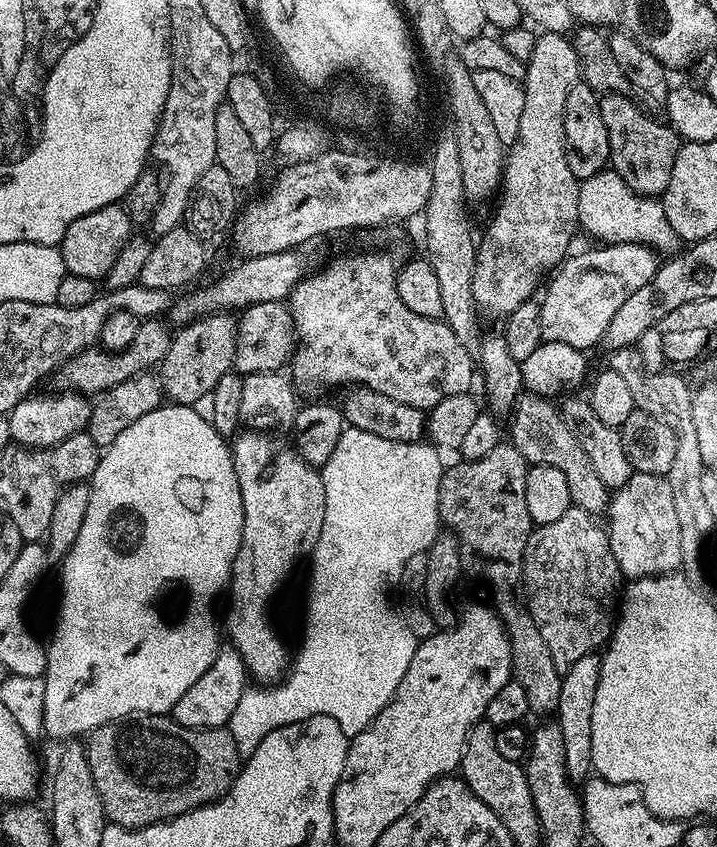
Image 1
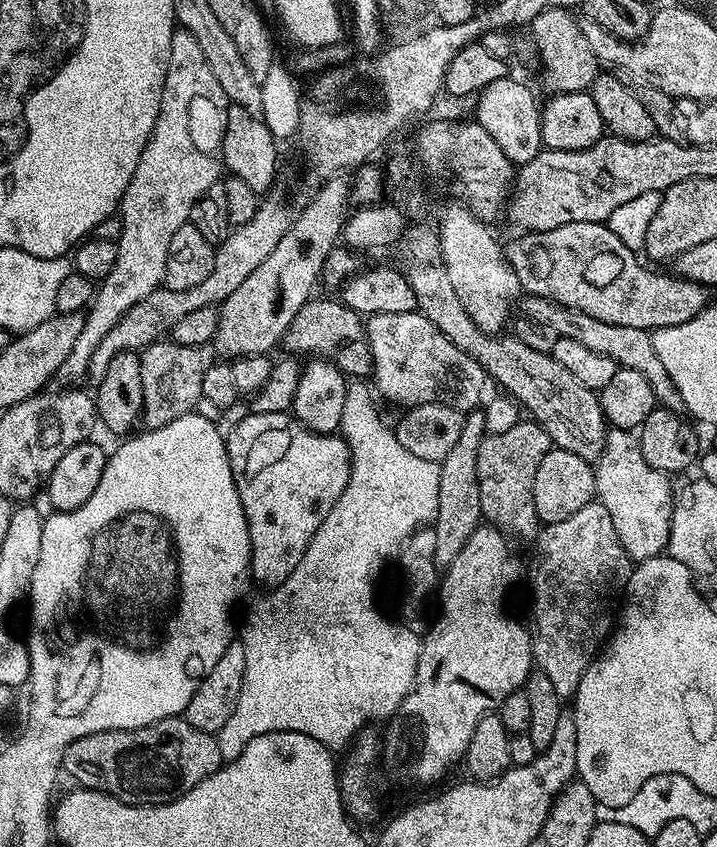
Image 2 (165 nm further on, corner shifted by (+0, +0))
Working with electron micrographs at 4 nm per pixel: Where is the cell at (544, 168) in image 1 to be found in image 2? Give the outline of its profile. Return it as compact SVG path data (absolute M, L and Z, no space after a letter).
M567 8L542 10L538 18L530 25L532 40L536 43L536 52L544 63L544 80L548 83L548 92L583 92L591 86L594 78L602 70L599 58L590 50L586 34L582 34L579 19Z

